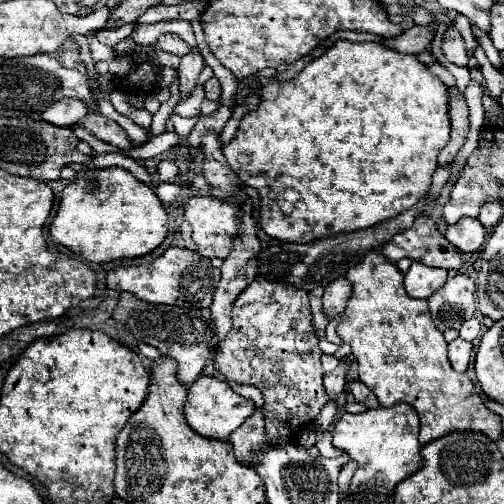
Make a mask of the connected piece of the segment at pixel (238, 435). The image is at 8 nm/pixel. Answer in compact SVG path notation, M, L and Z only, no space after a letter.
M255 408L255 412L229 436L233 450L235 450L235 458L241 464L247 466L255 466L255 458L259 456L259 452L263 452L263 448L269 448L269 440L267 440L267 430L265 430L265 416L259 408Z

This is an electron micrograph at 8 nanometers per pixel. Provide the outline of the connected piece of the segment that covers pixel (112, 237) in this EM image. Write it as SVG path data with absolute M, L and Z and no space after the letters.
M93 168L77 176L61 192L61 204L49 234L57 244L67 246L89 262L135 258L155 250L167 236L169 216L157 194L139 182L129 170Z

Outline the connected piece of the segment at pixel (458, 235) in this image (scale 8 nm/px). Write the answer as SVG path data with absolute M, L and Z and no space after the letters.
M461 218L457 224L449 226L445 232L445 238L455 244L455 248L463 254L479 250L479 246L485 240L485 228L475 218Z

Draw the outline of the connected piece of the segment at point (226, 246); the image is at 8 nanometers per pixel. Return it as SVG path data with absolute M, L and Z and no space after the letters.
M191 196L185 204L185 220L193 226L193 244L197 246L199 254L209 258L225 260L233 248L235 236L239 236L239 206L223 204L211 196Z

